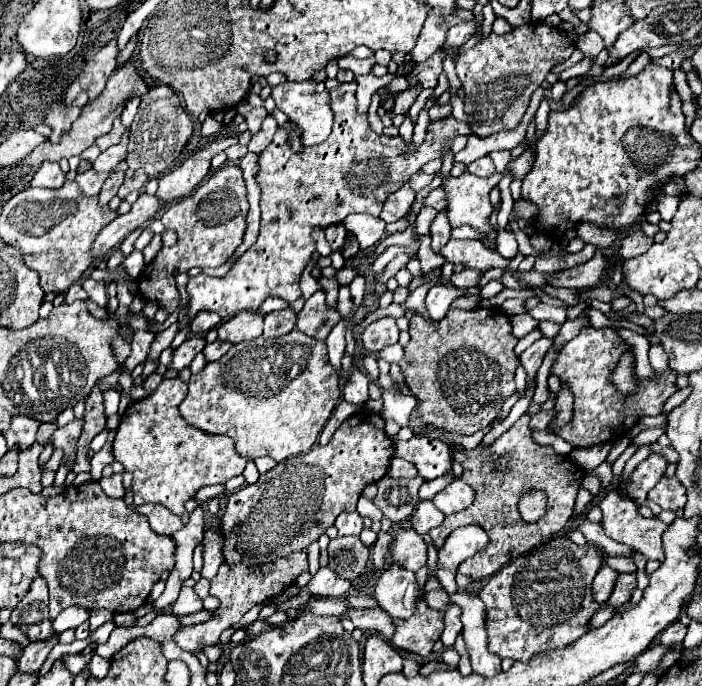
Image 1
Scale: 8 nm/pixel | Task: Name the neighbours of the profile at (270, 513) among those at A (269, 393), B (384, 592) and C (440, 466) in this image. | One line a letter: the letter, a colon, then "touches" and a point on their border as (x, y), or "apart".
A: touches (297, 455)
B: apart
C: touches (394, 448)

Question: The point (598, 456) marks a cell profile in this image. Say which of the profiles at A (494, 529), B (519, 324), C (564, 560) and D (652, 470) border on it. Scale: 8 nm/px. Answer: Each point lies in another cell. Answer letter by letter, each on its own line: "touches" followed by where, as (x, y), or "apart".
A: touches (577, 463)
B: apart
C: apart
D: apart

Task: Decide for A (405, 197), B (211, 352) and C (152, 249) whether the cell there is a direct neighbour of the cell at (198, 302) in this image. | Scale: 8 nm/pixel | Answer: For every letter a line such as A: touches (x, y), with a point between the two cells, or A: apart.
A: touches (388, 196)
B: apart
C: apart

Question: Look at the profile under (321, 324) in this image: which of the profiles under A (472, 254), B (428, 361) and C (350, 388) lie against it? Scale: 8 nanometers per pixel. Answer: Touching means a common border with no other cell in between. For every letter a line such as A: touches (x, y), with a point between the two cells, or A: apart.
A: apart
B: apart
C: apart

